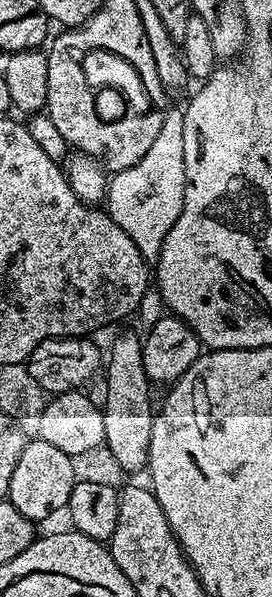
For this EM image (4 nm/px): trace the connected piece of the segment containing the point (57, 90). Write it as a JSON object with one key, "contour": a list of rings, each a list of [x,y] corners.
{"contour":[[[49,47],[47,53],[48,107],[46,113],[53,120],[55,129],[62,134],[66,144],[77,153],[92,157],[112,174],[124,171],[139,162],[162,129],[163,115],[159,111],[152,110],[147,115],[136,115],[133,123],[105,125],[98,111],[97,93],[83,76],[81,61],[76,58],[63,60],[56,48]]]}

